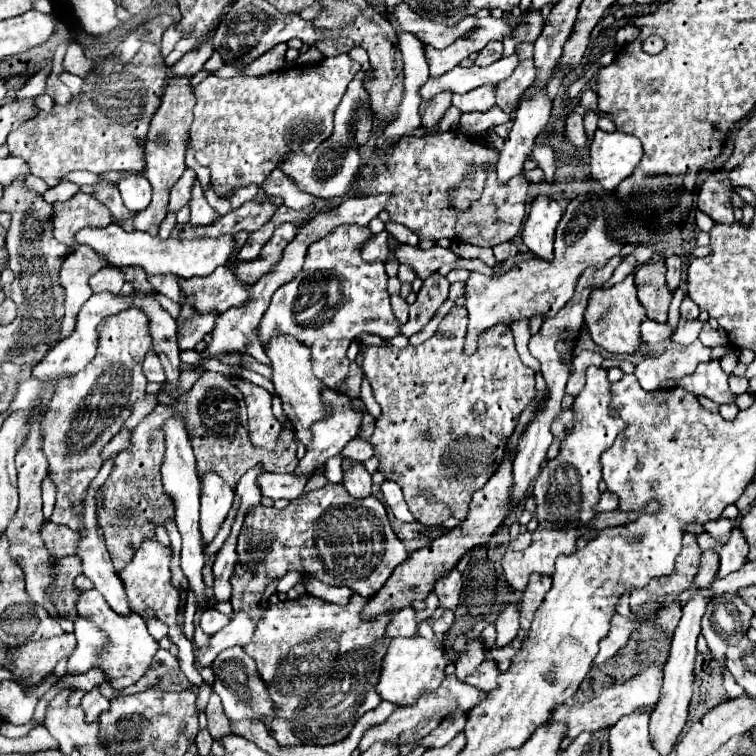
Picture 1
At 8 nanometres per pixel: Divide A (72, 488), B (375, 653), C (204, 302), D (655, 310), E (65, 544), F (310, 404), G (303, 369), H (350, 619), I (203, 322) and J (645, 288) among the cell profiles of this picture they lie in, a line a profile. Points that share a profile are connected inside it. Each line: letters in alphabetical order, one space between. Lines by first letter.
A
B H
C
D J
E
F G
I

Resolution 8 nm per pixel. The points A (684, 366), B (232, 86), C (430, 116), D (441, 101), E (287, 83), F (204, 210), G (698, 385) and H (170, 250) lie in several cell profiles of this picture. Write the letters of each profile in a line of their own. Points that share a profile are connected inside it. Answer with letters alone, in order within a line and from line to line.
A
B E
C D
F
G
H

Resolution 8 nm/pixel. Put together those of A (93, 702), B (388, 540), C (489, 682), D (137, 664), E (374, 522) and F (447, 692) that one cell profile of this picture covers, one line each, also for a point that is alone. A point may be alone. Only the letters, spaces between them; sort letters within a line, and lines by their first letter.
A
B E
C
D
F

